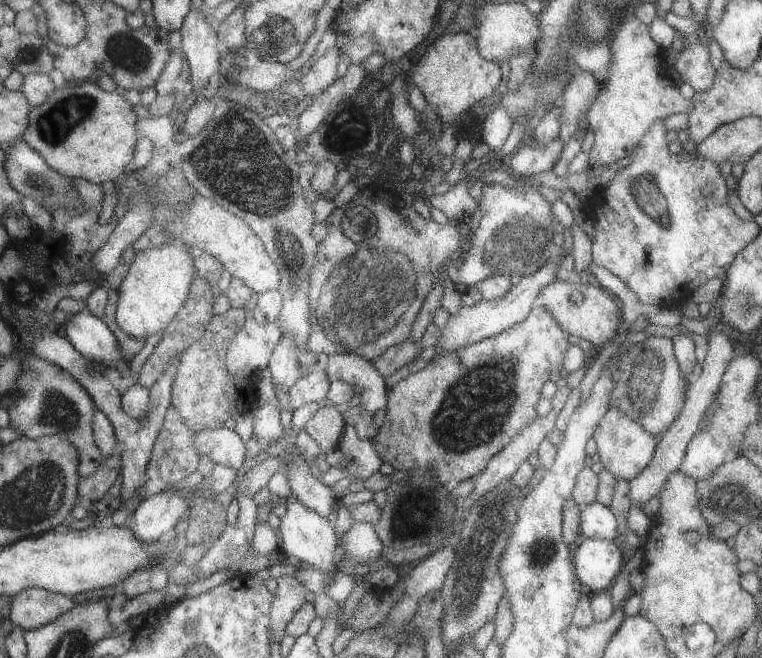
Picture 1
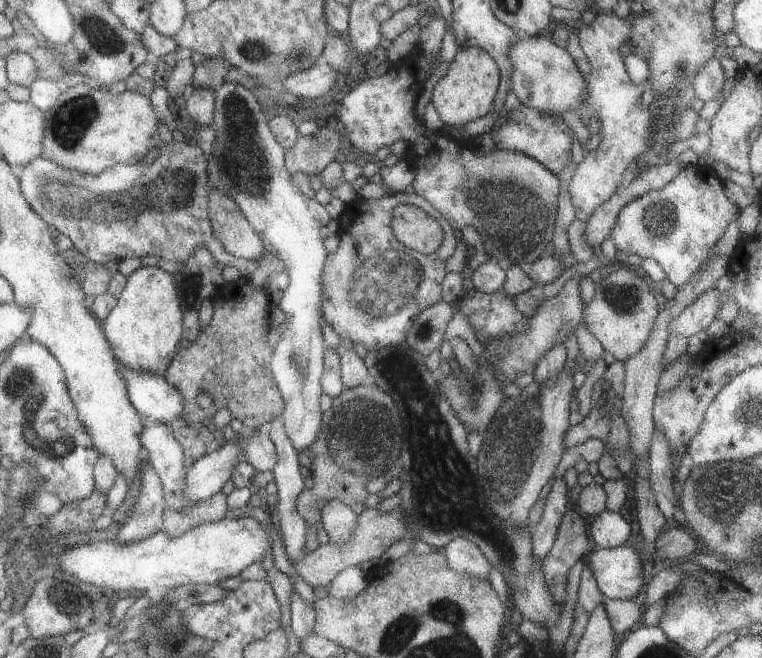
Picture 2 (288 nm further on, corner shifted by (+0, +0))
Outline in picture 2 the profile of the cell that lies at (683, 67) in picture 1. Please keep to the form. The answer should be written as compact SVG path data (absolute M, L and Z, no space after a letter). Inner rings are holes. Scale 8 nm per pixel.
M713 58L709 62L705 62L705 66L701 66L701 70L697 70L695 78L693 78L693 90L695 90L695 98L699 98L703 104L709 100L715 100L715 96L721 92L721 86L725 82L725 74L721 68L721 60Z

